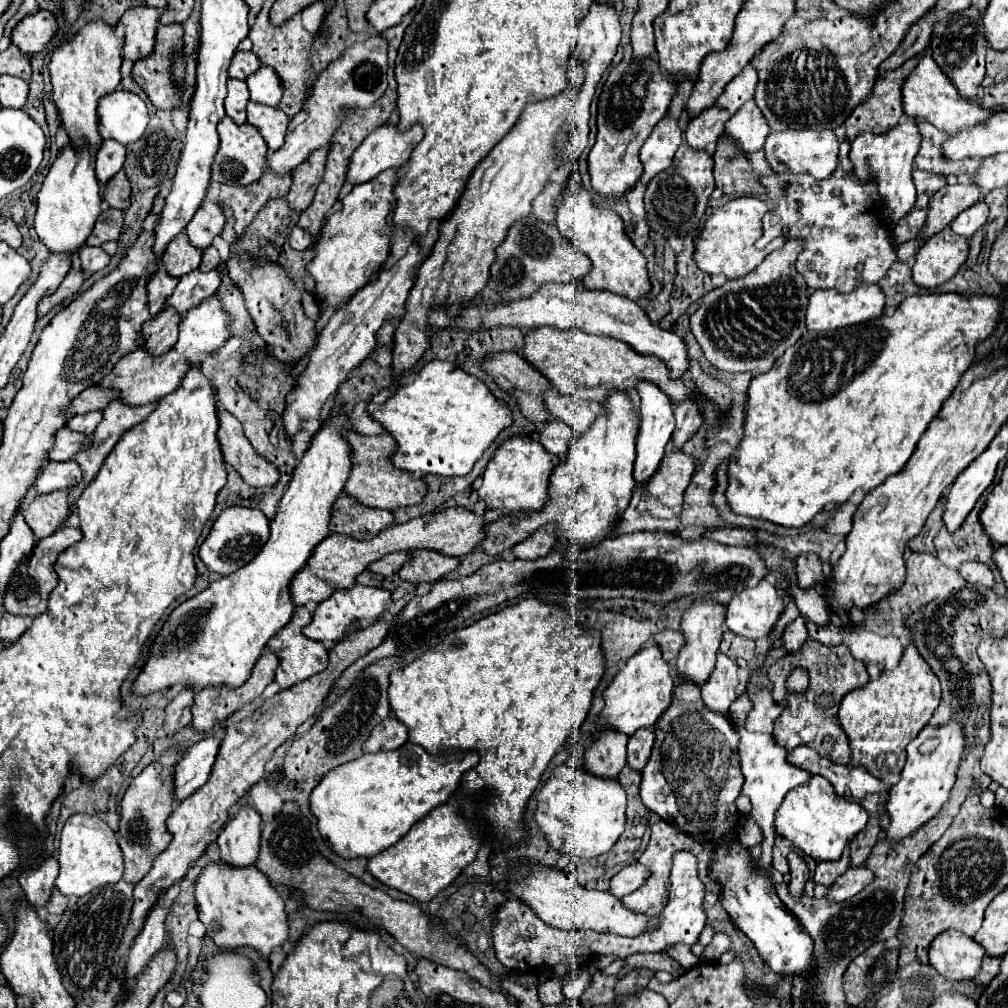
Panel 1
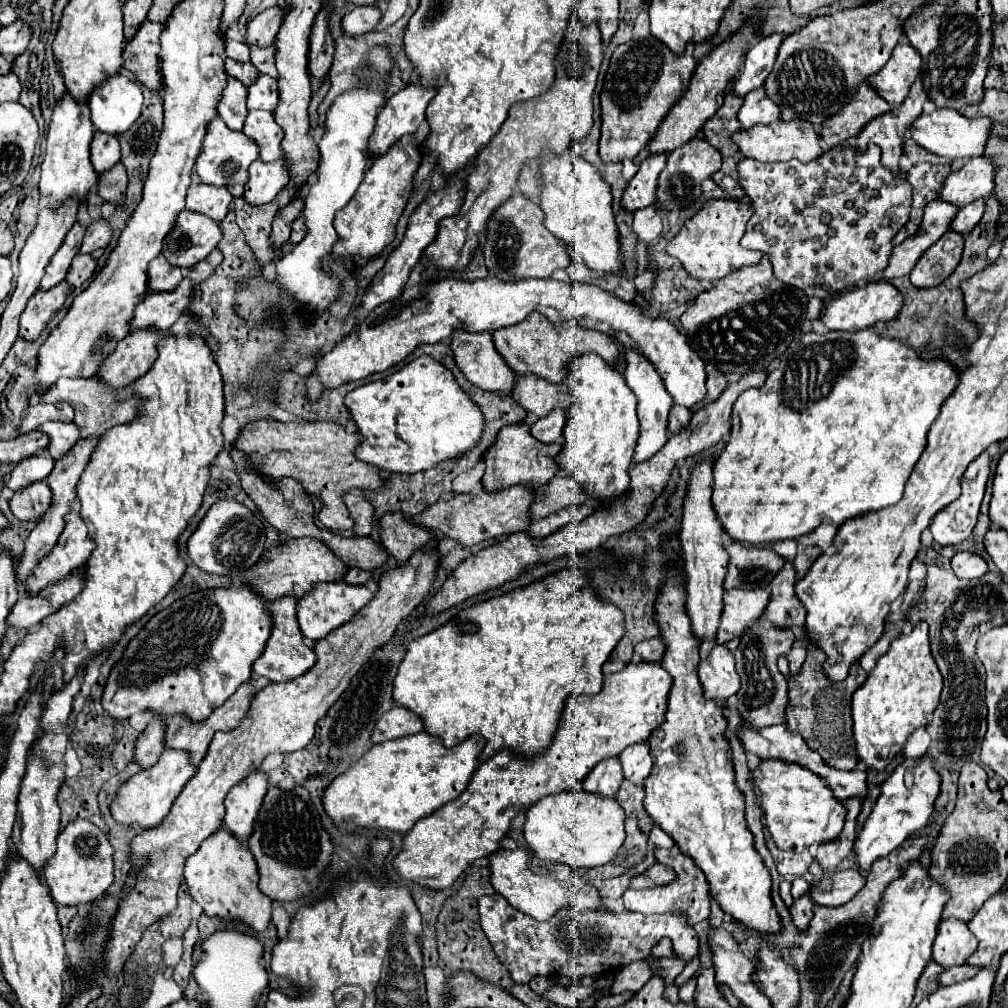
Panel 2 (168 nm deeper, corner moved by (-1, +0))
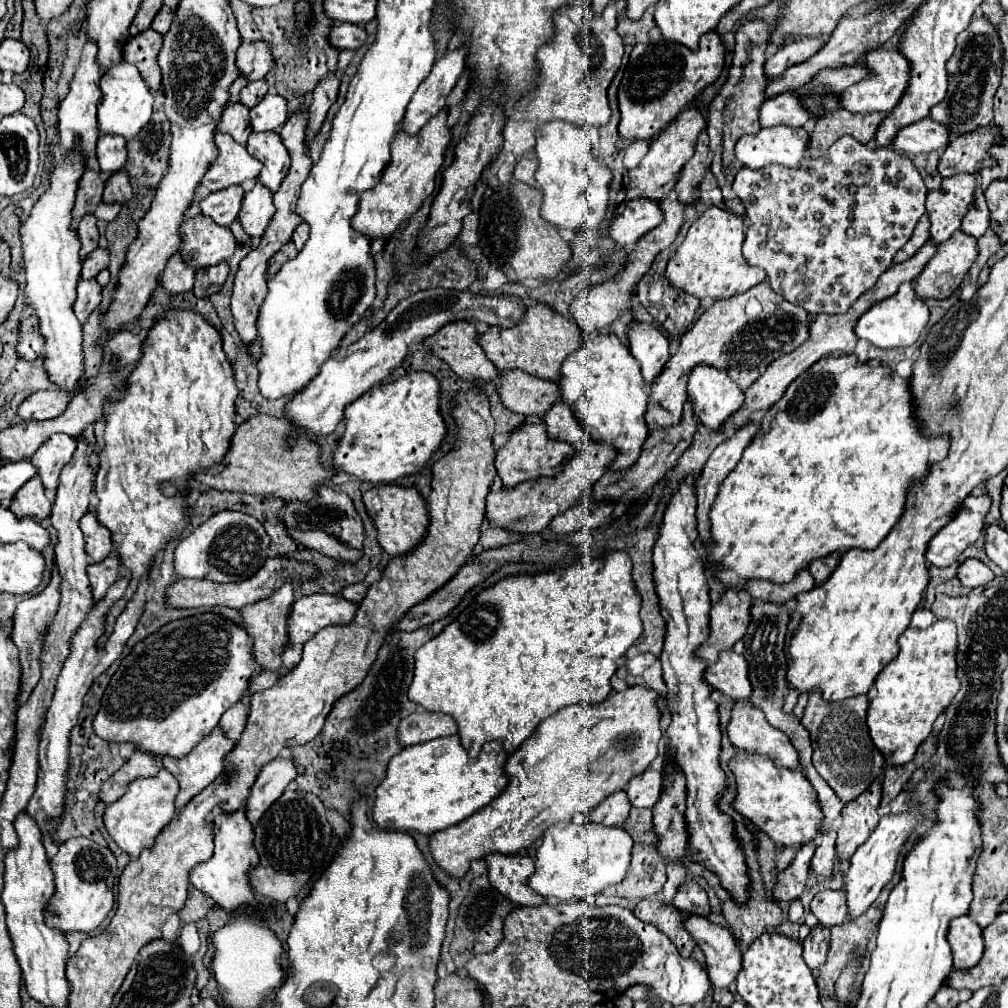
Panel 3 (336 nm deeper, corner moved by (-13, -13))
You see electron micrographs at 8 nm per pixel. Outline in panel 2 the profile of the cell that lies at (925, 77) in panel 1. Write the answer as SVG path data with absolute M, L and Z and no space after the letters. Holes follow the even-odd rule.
M906 41L898 43L890 61L876 75L868 79L878 93L892 105L898 107L910 93L910 85L922 77L922 57Z

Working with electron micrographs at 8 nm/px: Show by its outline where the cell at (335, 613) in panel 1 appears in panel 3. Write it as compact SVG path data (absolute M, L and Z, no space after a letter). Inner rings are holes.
M310 594L302 596L294 602L290 614L288 614L288 642L292 644L306 644L316 632L330 624L348 624L356 614L358 604L348 602L340 594Z

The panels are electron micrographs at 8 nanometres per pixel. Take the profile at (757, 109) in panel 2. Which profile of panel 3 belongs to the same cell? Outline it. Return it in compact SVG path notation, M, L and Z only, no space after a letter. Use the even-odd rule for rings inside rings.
M792 92L768 98L760 108L762 126L776 126L776 124L804 126L808 120L812 120L812 114L806 114L806 110L802 110L798 96Z

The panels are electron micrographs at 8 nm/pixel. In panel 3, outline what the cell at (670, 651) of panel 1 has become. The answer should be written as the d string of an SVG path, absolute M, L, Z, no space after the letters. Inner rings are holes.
M638 654L638 656L634 656L634 658L628 658L628 662L626 662L626 668L628 668L628 672L630 674L634 674L634 676L642 676L642 672L652 664L656 660L656 656L654 654Z

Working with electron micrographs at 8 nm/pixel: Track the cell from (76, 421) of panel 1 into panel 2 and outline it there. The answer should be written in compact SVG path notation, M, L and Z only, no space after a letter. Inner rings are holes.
M74 421L72 423L44 423L38 429L50 437L48 455L54 459L68 453L68 449L78 441L78 425L74 425Z

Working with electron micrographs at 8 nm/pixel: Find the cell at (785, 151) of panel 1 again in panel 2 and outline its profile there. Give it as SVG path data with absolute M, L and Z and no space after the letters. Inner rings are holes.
M776 121L770 125L756 125L752 129L744 129L734 135L734 141L738 143L740 151L746 157L752 157L762 163L776 163L776 161L790 161L790 159L798 159L802 163L814 161L822 157L822 153L826 153L820 145L820 139L822 137L818 137L816 129L806 121L792 121L792 123Z

